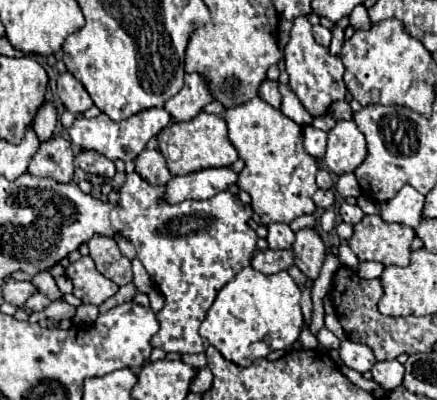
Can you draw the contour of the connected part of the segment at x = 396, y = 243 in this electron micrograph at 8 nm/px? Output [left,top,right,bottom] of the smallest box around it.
[348,216,414,266]

